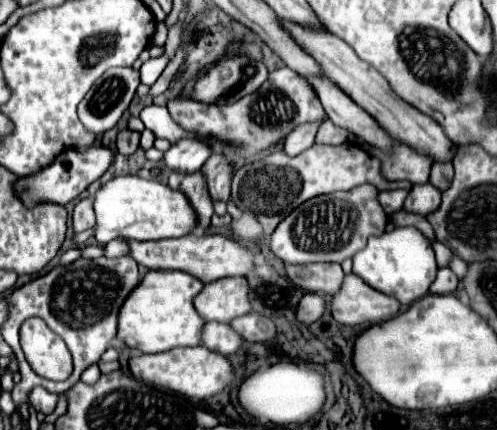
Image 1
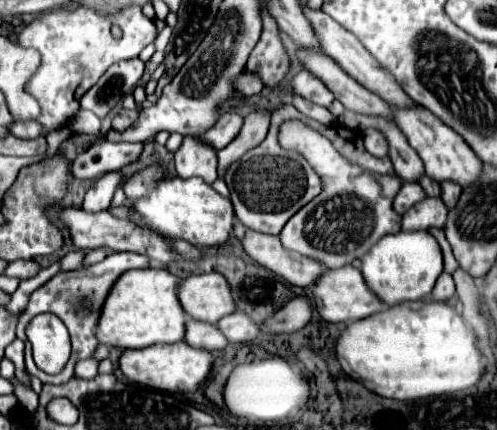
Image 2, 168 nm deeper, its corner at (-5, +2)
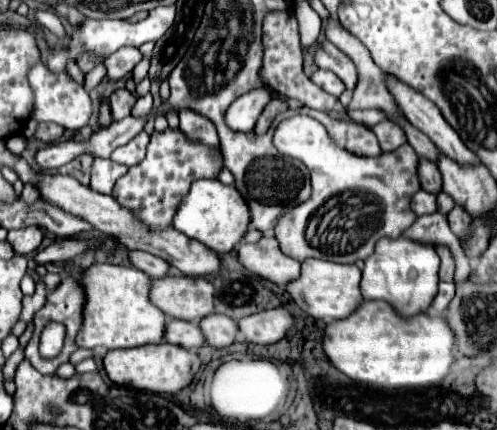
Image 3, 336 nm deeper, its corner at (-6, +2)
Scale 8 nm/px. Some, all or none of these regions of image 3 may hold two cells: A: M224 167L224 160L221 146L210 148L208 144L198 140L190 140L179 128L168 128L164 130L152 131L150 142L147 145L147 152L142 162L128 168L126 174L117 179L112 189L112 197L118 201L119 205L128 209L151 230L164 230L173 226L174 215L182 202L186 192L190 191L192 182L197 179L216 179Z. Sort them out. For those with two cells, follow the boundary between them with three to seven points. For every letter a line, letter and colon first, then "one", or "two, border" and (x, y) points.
A: one

